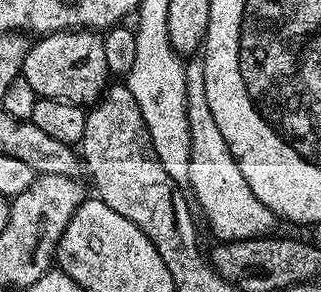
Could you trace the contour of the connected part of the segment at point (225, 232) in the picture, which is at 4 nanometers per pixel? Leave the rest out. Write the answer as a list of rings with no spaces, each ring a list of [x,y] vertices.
[[[192,57],[187,60],[184,64],[185,69],[185,95],[186,95],[186,105],[188,107],[188,119],[189,119],[189,133],[190,133],[190,151],[189,151],[189,181],[187,186],[192,189],[191,198],[194,200],[196,198],[195,206],[198,208],[200,206],[200,211],[204,214],[204,219],[208,222],[208,227],[217,235],[217,240],[220,241],[231,241],[234,239],[258,239],[261,237],[268,237],[273,234],[272,226],[278,223],[278,217],[270,209],[266,209],[258,197],[254,196],[253,190],[250,189],[250,185],[247,185],[246,179],[242,176],[241,170],[238,169],[237,162],[234,161],[233,155],[230,153],[230,149],[226,145],[226,137],[222,137],[222,132],[219,131],[218,125],[214,122],[214,113],[210,113],[210,104],[206,102],[206,73],[204,72],[204,60],[200,57]]]

